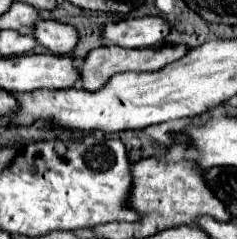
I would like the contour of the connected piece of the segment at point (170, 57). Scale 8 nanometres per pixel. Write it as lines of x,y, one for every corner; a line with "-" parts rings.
109,45
109,47
99,47
89,51
89,55
85,57
79,75
81,75
81,87
87,91
97,91
101,89
115,73
123,73
123,71
157,71
177,59
181,59
187,53
185,45
163,45
163,47
155,47
155,49
123,49
117,45

